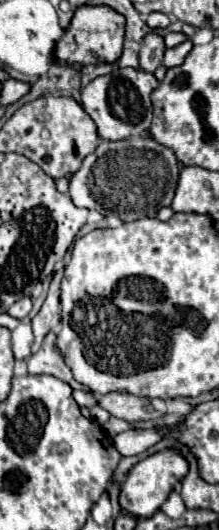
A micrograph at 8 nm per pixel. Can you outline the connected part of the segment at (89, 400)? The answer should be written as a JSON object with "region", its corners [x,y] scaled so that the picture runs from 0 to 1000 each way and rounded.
{"region":[[[342,738],[333,749],[370,768],[434,768],[443,764],[443,749],[425,742],[406,742],[406,738]]]}

